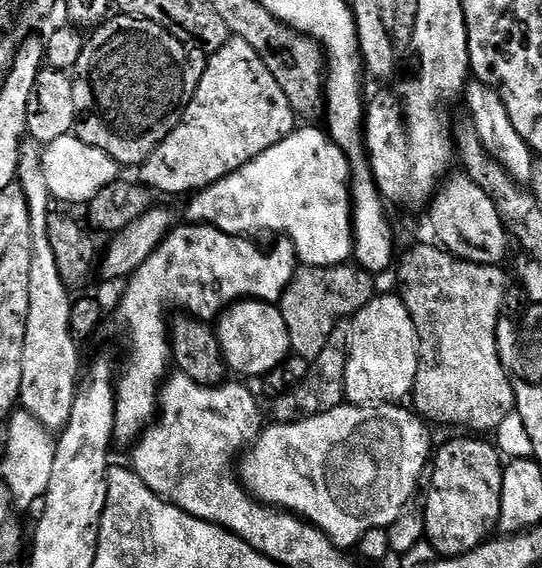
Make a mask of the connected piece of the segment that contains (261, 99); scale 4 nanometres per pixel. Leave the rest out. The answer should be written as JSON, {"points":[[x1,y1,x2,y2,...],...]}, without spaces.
{"points":[[232,37,210,57,195,98,183,113,183,122,177,124,177,128,173,128,169,136,165,136,162,146,156,146,148,153,151,155,144,160,143,167,137,174,138,181,160,195,194,195,217,180,237,172,242,166,261,156,261,152,273,148,273,144,285,140,297,129,297,115,289,96,283,91,282,81,269,65,268,59,255,50,253,44,249,44,244,38]]}

